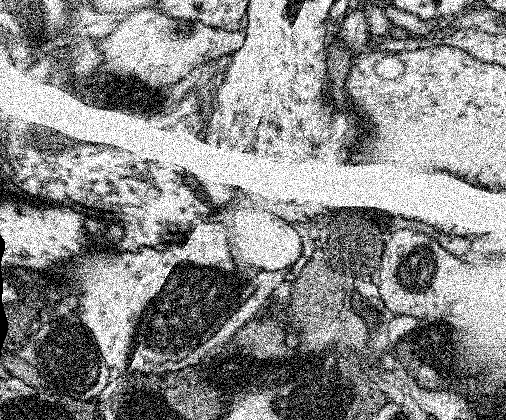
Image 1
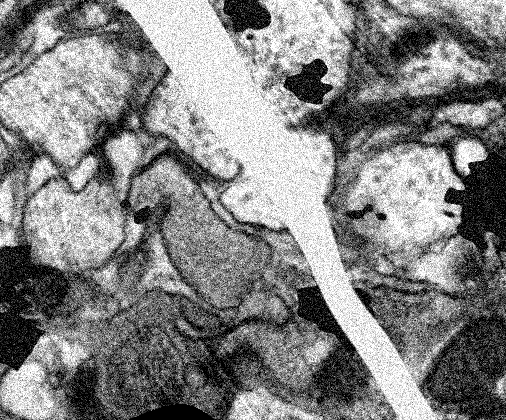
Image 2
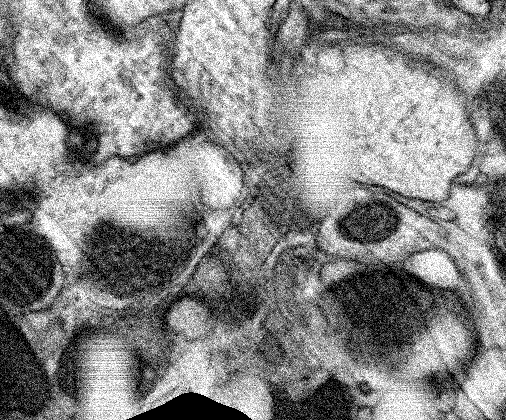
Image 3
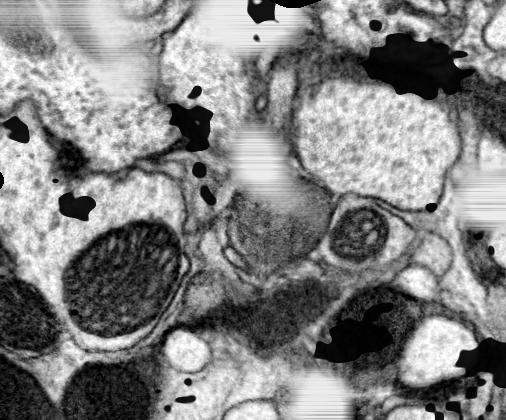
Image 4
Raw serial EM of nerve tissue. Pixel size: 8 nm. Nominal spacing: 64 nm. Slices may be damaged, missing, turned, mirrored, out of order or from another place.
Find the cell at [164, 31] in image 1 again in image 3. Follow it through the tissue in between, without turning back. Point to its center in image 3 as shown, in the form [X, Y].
[126, 1]

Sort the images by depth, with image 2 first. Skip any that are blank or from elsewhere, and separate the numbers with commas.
2, 1, 3, 4

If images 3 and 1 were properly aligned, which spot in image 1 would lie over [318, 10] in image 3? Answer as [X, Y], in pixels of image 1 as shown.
[376, 22]

